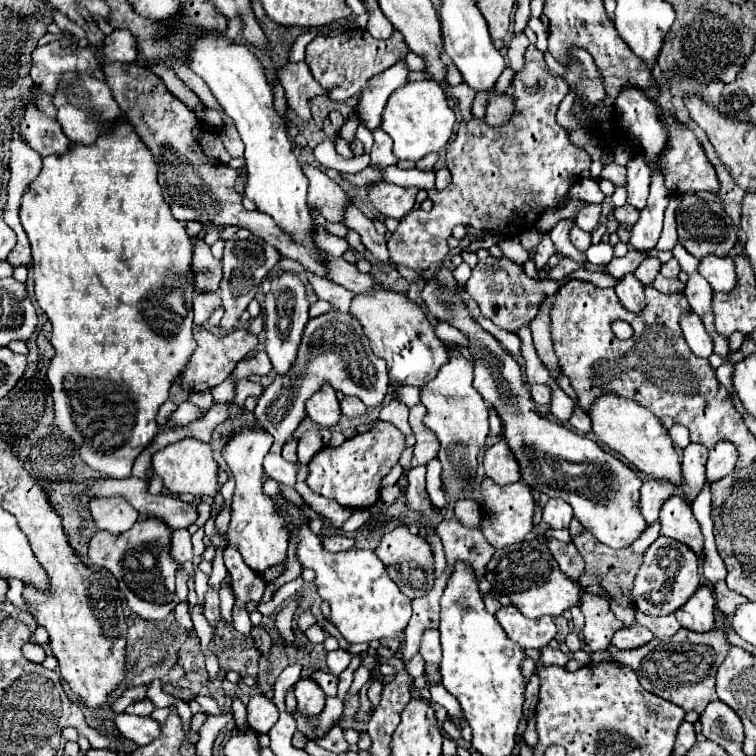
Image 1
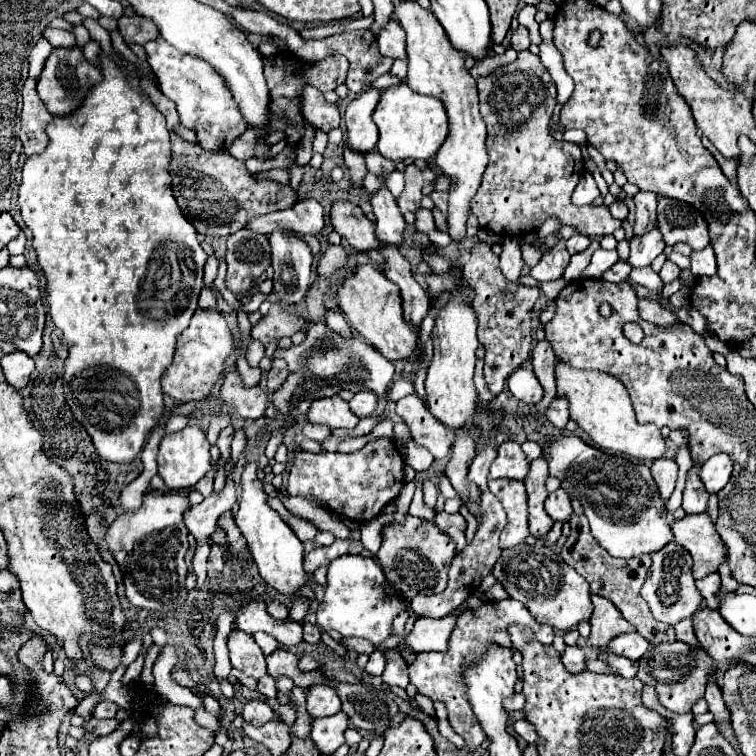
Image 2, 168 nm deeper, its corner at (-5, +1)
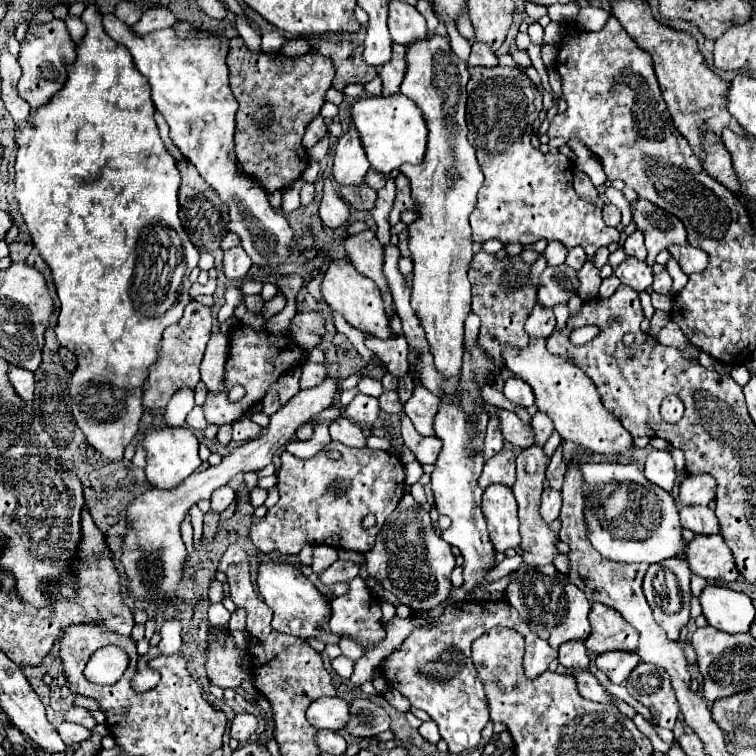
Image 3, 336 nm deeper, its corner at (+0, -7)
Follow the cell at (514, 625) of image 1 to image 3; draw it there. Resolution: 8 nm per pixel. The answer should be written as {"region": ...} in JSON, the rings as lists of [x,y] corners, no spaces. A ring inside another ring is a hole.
{"region":[[[464,599],[464,601],[448,601],[444,611],[438,617],[412,615],[412,623],[414,623],[414,629],[408,635],[408,639],[400,647],[396,647],[388,657],[382,659],[382,663],[380,663],[382,677],[386,679],[388,687],[398,689],[404,697],[410,699],[410,703],[416,709],[426,711],[434,719],[442,739],[446,739],[446,743],[448,743],[448,751],[456,753],[456,755],[460,755],[464,751],[472,751],[480,743],[480,731],[490,721],[490,717],[488,717],[488,699],[484,695],[482,683],[476,677],[476,667],[470,661],[470,645],[472,645],[472,641],[476,637],[480,637],[482,633],[486,633],[488,629],[492,629],[496,625],[510,627],[510,629],[518,631],[526,641],[524,675],[528,679],[540,677],[548,669],[550,661],[554,661],[558,657],[558,651],[550,649],[550,645],[546,645],[544,639],[540,639],[536,633],[532,633],[530,627],[518,617],[518,611],[506,599],[500,599],[500,601],[468,601],[468,599]]]}

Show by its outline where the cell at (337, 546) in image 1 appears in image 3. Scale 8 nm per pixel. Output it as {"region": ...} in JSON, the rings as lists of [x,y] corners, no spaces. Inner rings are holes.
{"region":[[[336,561],[334,565],[330,565],[322,575],[322,583],[326,585],[332,585],[332,583],[340,583],[340,581],[350,581],[359,574],[360,565],[357,563],[348,563],[348,561]]]}

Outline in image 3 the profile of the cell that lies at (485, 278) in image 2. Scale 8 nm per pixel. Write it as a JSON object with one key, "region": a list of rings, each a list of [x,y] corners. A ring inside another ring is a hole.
{"region":[[[478,251],[470,263],[468,277],[472,283],[472,311],[482,321],[478,341],[486,349],[486,353],[492,357],[492,361],[504,367],[500,345],[510,343],[522,349],[530,341],[524,329],[526,319],[532,313],[532,307],[536,305],[536,285],[530,279],[530,263],[522,261],[520,255],[496,257],[496,255]]]}

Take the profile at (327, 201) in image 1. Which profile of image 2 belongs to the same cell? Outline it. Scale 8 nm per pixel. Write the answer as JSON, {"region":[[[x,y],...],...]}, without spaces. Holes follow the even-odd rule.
{"region":[[[335,201],[331,205],[329,217],[333,229],[343,235],[353,249],[365,251],[379,247],[379,241],[375,237],[375,225],[365,217],[365,213],[357,205],[349,201]]]}

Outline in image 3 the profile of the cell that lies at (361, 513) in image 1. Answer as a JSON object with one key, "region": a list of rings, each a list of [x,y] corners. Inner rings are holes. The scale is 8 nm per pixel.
{"region":[[[328,545],[314,547],[314,563],[312,563],[312,571],[314,571],[316,575],[320,575],[326,567],[330,567],[330,565],[338,558],[338,549],[330,549]]]}

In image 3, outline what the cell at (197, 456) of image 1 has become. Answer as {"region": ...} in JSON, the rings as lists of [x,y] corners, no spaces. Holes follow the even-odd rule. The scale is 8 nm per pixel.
{"region":[[[150,427],[144,431],[142,447],[146,449],[146,479],[156,489],[174,489],[190,473],[200,467],[198,457],[198,439],[188,427]]]}

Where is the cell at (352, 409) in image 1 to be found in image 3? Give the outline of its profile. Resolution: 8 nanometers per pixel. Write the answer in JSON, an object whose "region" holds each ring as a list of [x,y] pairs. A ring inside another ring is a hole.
{"region":[[[356,395],[354,401],[346,407],[346,415],[358,423],[358,425],[374,425],[380,413],[380,405],[378,399],[368,397],[368,395]]]}

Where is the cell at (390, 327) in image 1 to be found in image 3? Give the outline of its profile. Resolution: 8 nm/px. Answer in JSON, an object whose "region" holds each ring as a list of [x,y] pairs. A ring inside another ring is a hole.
{"region":[[[338,259],[332,261],[328,265],[328,271],[322,275],[322,283],[320,283],[320,291],[324,295],[324,299],[330,303],[330,307],[338,313],[344,315],[344,319],[366,333],[372,333],[380,339],[388,339],[390,337],[390,329],[388,329],[388,317],[382,305],[382,295],[378,291],[378,287],[374,285],[374,281],[370,281],[368,277],[360,275],[354,265],[346,259]]]}

